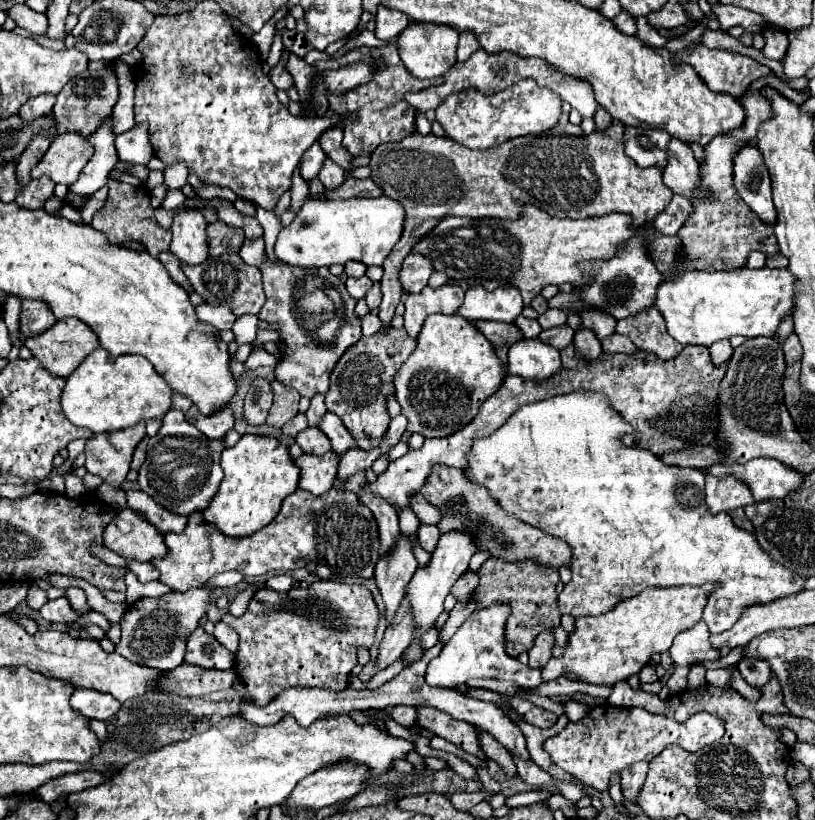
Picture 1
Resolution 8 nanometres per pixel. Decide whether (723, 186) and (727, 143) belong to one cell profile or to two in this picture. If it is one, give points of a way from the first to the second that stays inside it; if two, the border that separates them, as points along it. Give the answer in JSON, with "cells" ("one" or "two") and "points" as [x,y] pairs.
{"cells":"one","points":[[716,181]]}

